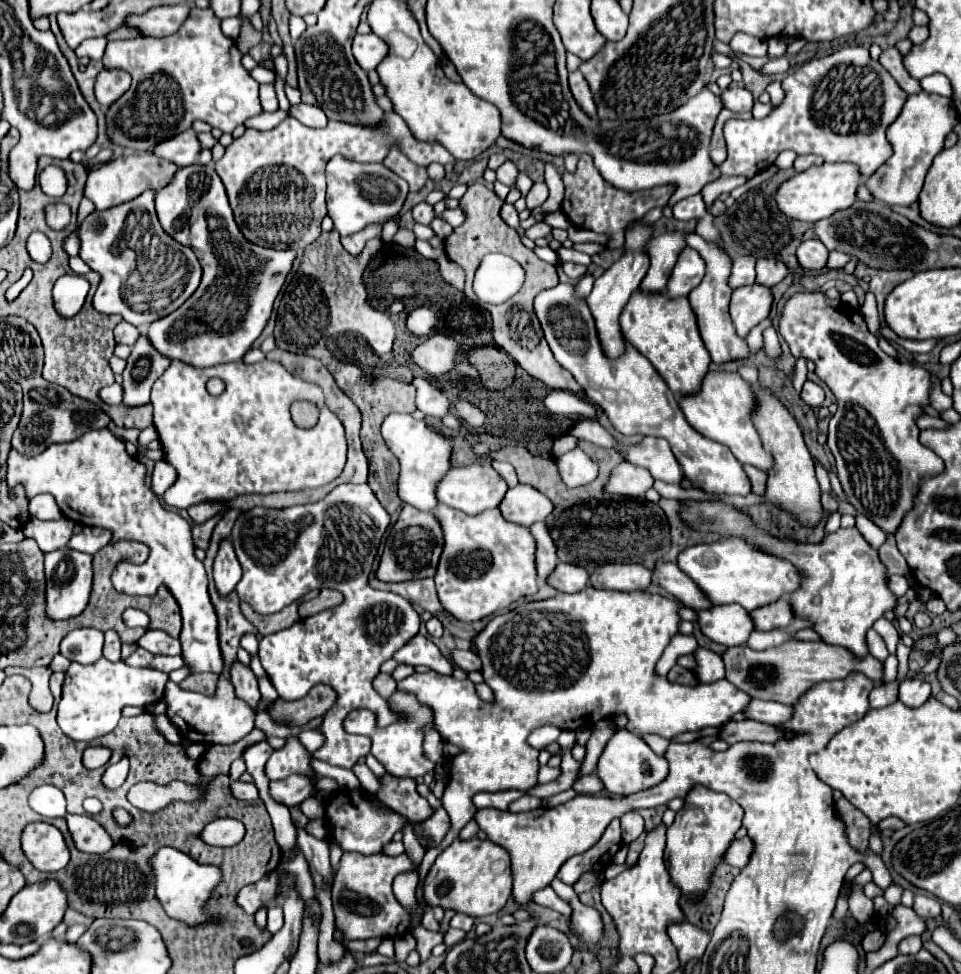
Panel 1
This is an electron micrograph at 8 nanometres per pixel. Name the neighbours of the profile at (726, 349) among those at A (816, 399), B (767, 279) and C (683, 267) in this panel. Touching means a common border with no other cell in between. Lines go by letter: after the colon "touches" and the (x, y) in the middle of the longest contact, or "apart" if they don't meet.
A: apart
B: apart
C: touches (704, 263)

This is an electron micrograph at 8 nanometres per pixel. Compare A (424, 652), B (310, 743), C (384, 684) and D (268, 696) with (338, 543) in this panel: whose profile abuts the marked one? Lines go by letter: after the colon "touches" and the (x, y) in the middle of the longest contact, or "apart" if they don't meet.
A: touches (403, 645)
B: touches (322, 742)
C: touches (376, 690)
D: touches (273, 686)

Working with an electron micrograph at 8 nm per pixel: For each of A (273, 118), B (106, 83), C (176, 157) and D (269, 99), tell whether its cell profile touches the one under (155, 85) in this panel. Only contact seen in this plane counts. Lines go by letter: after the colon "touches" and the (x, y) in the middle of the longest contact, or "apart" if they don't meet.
A: touches (252, 116)
B: touches (129, 85)
C: touches (170, 137)
D: touches (258, 98)

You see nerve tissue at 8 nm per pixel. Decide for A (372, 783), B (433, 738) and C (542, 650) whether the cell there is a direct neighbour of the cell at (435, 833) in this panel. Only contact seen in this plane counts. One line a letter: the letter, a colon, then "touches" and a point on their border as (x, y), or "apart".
A: apart
B: apart
C: touches (447, 831)

